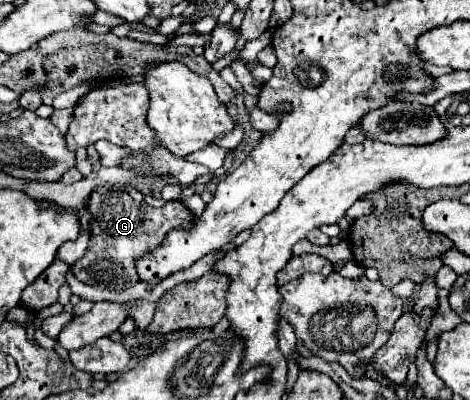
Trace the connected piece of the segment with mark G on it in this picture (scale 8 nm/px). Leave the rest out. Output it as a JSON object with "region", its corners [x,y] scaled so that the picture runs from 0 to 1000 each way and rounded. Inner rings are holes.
{"region":[[[230,460],[209,465],[187,500],[187,525],[196,535],[191,555],[191,615],[183,635],[153,660],[157,690],[191,715],[221,715],[238,725],[264,725],[294,705],[289,685],[289,645],[306,630],[336,620],[349,605],[353,585],[370,570],[400,575],[413,565],[413,535],[396,525],[383,500],[353,505],[340,520],[328,520],[306,505],[302,480],[285,465]]]}

